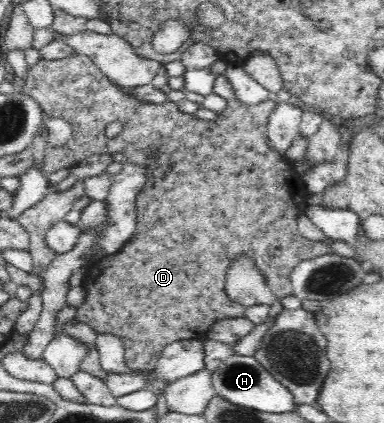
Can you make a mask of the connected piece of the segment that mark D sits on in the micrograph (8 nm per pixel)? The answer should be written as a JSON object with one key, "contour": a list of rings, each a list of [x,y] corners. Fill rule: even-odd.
{"contour":[[[74,53],[73,55],[58,59],[50,60],[42,57],[34,66],[29,67],[25,76],[25,85],[23,91],[32,96],[36,102],[43,108],[43,112],[49,117],[58,117],[68,120],[72,124],[72,138],[60,147],[46,147],[44,156],[43,173],[49,175],[62,170],[62,168],[72,168],[88,156],[94,154],[114,154],[122,152],[128,162],[147,167],[147,182],[145,188],[138,193],[136,198],[135,210],[137,213],[137,224],[133,232],[132,238],[117,253],[102,256],[99,260],[88,265],[84,282],[81,285],[87,290],[87,298],[84,304],[77,308],[76,321],[90,325],[97,333],[114,334],[121,337],[124,343],[124,358],[128,368],[134,370],[151,370],[158,364],[162,350],[168,344],[176,340],[188,339],[204,339],[207,336],[208,329],[215,320],[225,318],[240,318],[245,316],[247,307],[232,301],[225,292],[226,276],[228,276],[228,268],[240,258],[240,256],[250,256],[255,262],[256,268],[264,275],[270,291],[281,299],[293,294],[291,286],[292,269],[304,260],[312,260],[318,256],[332,253],[330,245],[324,241],[312,241],[306,239],[300,231],[298,231],[297,220],[303,214],[307,207],[308,192],[303,182],[303,176],[296,173],[291,162],[288,162],[278,151],[273,150],[268,142],[267,124],[269,116],[272,114],[278,102],[274,97],[258,102],[258,104],[238,104],[238,116],[236,114],[220,114],[214,121],[200,120],[188,114],[180,112],[177,103],[162,102],[162,104],[150,104],[149,102],[140,102],[129,92],[122,92],[120,86],[114,86],[114,83],[92,62],[89,56]],[[112,122],[121,122],[123,129],[116,138],[108,138],[105,135],[106,127]]]}

